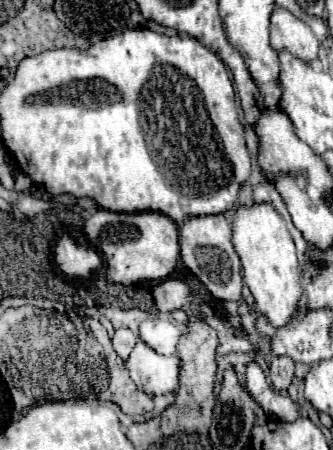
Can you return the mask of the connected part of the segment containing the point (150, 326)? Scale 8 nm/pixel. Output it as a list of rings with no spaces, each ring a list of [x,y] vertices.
[[[144,320],[140,324],[140,334],[138,338],[150,346],[154,352],[170,356],[176,354],[176,344],[180,338],[182,330],[176,328],[172,322],[168,320]]]

